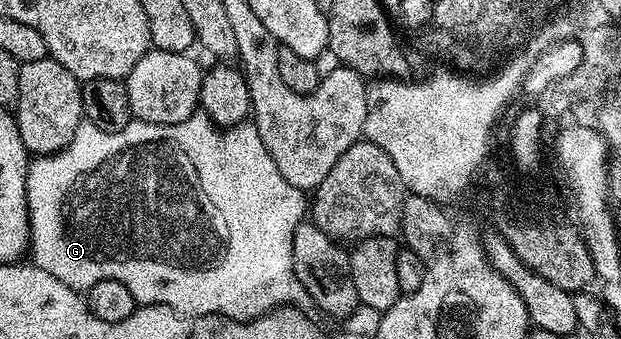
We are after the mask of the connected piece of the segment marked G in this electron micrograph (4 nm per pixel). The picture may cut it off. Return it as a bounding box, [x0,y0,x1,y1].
[24,112,310,322]

